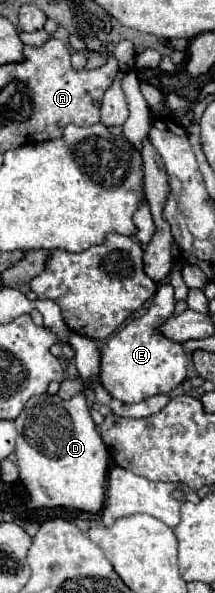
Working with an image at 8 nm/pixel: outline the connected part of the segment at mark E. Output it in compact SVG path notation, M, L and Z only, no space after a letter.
M161 284L155 292L155 298L145 312L145 316L129 322L125 328L115 332L105 348L101 350L101 384L105 390L121 402L141 402L155 394L167 394L179 386L187 376L187 354L181 344L165 338L159 332L159 326L173 314L175 298L173 286Z

